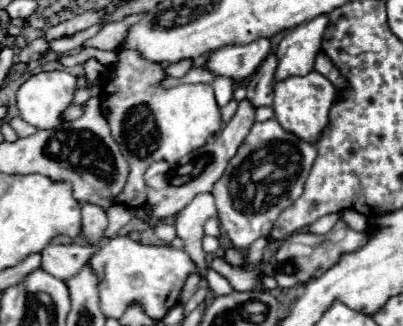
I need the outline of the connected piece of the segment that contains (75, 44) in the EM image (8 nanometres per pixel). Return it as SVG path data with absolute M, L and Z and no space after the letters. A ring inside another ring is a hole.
M95 24L95 26L91 26L91 28L83 30L83 32L77 32L75 36L67 36L67 38L61 38L61 40L53 40L53 42L51 42L53 46L49 44L49 50L51 50L51 52L57 52L59 58L61 58L61 56L69 54L71 50L79 48L87 38L95 36L99 30L101 30L101 24Z

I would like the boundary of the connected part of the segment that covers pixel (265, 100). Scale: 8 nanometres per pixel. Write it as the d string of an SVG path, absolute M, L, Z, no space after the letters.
M275 54L267 56L265 62L257 68L247 84L247 100L253 100L253 108L273 104L273 74L277 68Z

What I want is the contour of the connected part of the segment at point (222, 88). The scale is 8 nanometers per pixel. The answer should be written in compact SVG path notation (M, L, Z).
M217 78L213 82L213 90L215 90L215 98L217 98L217 104L223 108L231 98L233 98L233 80L231 78Z

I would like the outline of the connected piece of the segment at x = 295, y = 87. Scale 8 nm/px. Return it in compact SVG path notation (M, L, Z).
M309 72L307 76L291 76L275 84L275 100L277 100L277 122L301 140L309 140L309 144L317 142L317 136L325 132L325 124L329 124L329 108L335 102L337 88L321 76L319 72Z

